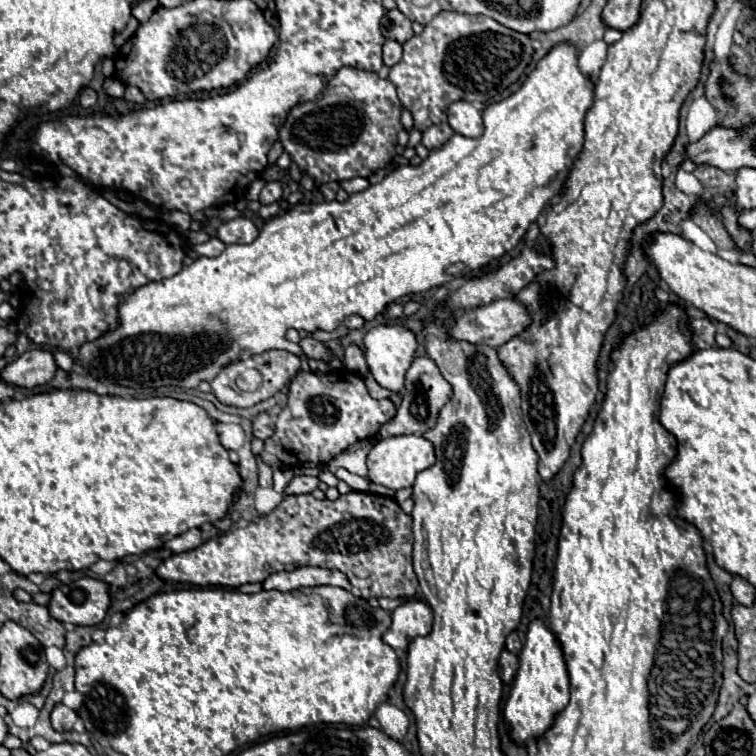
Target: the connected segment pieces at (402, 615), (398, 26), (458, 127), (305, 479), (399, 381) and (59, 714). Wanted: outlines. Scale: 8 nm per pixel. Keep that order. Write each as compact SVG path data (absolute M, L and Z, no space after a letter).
M410 598L392 612L392 626L382 636L392 648L406 650L416 636L426 636L432 630L434 614L422 598Z
M388 10L380 26L382 26L382 36L386 40L398 40L400 44L404 44L414 36L412 22L400 10Z
M458 100L450 104L448 124L454 128L454 132L468 136L468 138L478 138L484 132L482 112L466 100Z
M294 476L292 482L286 486L286 494L310 494L312 490L316 490L320 484L318 478L314 476Z
M380 324L370 328L364 336L364 356L366 356L368 368L376 378L376 382L392 392L400 392L404 388L404 374L414 360L416 348L418 348L418 342L414 332L402 324Z
M56 704L54 710L52 710L52 714L50 714L50 722L52 722L52 728L56 732L68 732L68 730L72 730L72 726L74 726L76 720L78 720L76 712L70 710L70 708L66 708L64 704Z

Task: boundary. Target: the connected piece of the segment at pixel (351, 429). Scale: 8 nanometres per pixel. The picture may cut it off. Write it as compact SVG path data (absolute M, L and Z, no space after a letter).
M300 372L290 382L288 402L278 414L276 432L264 442L264 452L260 456L266 464L276 468L294 468L308 460L326 464L354 442L376 436L380 426L392 420L394 414L396 406L392 400L374 400L364 380L356 374L330 372L318 376L314 372Z

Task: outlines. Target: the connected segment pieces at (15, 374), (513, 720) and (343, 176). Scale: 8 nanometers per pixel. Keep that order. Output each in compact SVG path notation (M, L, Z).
M28 350L2 370L2 382L16 388L34 388L52 380L56 362L48 350Z
M536 618L528 624L526 632L526 642L520 652L520 668L516 672L510 698L504 706L504 718L512 730L512 738L520 744L526 744L528 738L544 734L556 714L566 708L568 704L568 672L566 672L566 662L562 660L562 648L558 644L558 638L554 632L548 628L548 624L542 618Z
M340 68L330 82L326 84L324 92L316 96L316 100L304 102L294 106L284 124L278 130L278 140L288 152L290 160L298 164L298 168L308 174L316 186L326 182L342 182L356 176L370 176L372 172L386 168L390 160L396 156L396 134L402 130L400 124L402 104L396 96L396 88L390 80L378 78L376 72L364 72L358 68Z

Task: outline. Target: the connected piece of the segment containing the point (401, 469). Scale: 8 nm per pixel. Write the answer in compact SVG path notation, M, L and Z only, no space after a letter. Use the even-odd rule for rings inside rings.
M392 436L380 440L368 454L368 470L370 470L370 482L382 484L392 490L410 488L416 480L416 474L430 468L436 460L434 444L426 440L424 436Z

